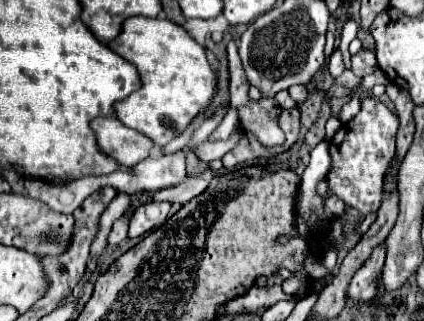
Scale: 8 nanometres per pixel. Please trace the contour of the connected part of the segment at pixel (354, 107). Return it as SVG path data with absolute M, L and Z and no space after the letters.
M352 96L350 102L342 108L340 112L340 122L350 122L350 118L354 118L360 112L360 96Z

